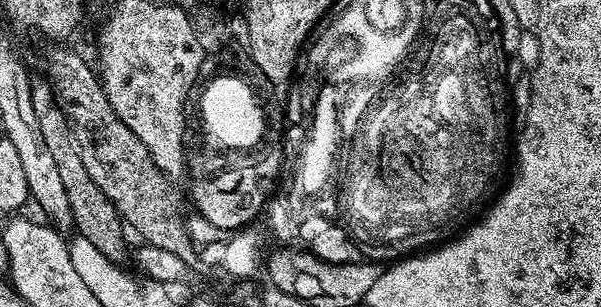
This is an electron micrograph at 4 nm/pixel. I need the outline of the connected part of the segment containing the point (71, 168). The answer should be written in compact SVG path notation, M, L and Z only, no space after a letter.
M46 80L36 81L31 90L42 139L45 140L50 155L54 157L62 183L65 184L66 195L69 196L74 229L78 236L89 240L89 244L93 244L109 261L122 263L122 258L127 254L127 242L123 239L123 230L125 231L123 219L119 217L117 208L109 200L109 196L105 196L105 192L101 192L101 188L97 188L97 184L93 184L89 172L85 172L85 164L81 164L81 152L77 148L75 139L71 136L71 126L67 123L67 117L63 115L63 111L56 103L55 91L51 89L51 83Z

